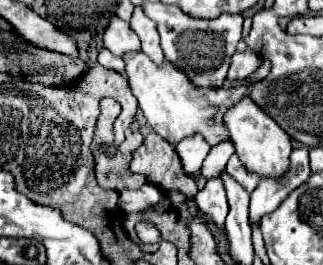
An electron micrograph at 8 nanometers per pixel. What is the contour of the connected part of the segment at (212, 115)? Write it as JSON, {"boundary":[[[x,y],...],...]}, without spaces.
{"boundary":[[[129,51],[123,55],[123,61],[129,87],[137,97],[143,115],[161,137],[169,139],[169,143],[177,145],[181,139],[193,133],[201,133],[209,145],[217,145],[229,139],[229,133],[225,131],[225,123],[221,119],[221,105],[231,103],[235,95],[233,87],[223,87],[221,91],[201,91],[189,83],[187,75],[177,69],[175,63],[163,61],[157,65],[143,51]]]}

